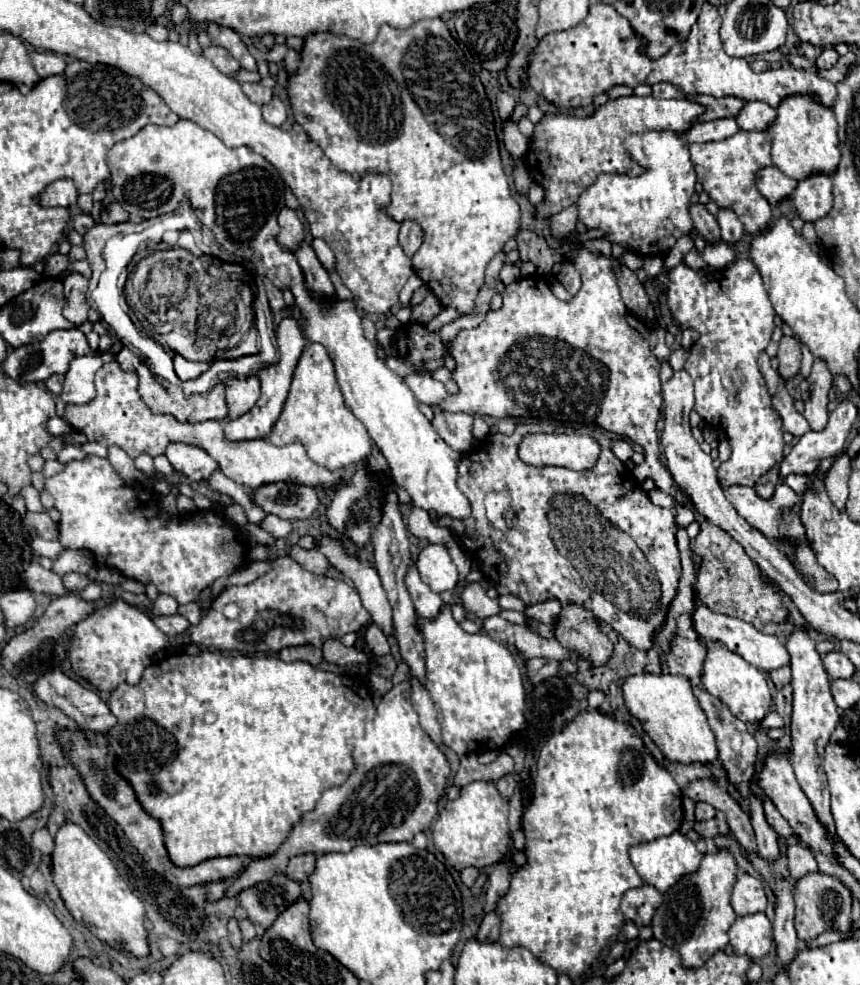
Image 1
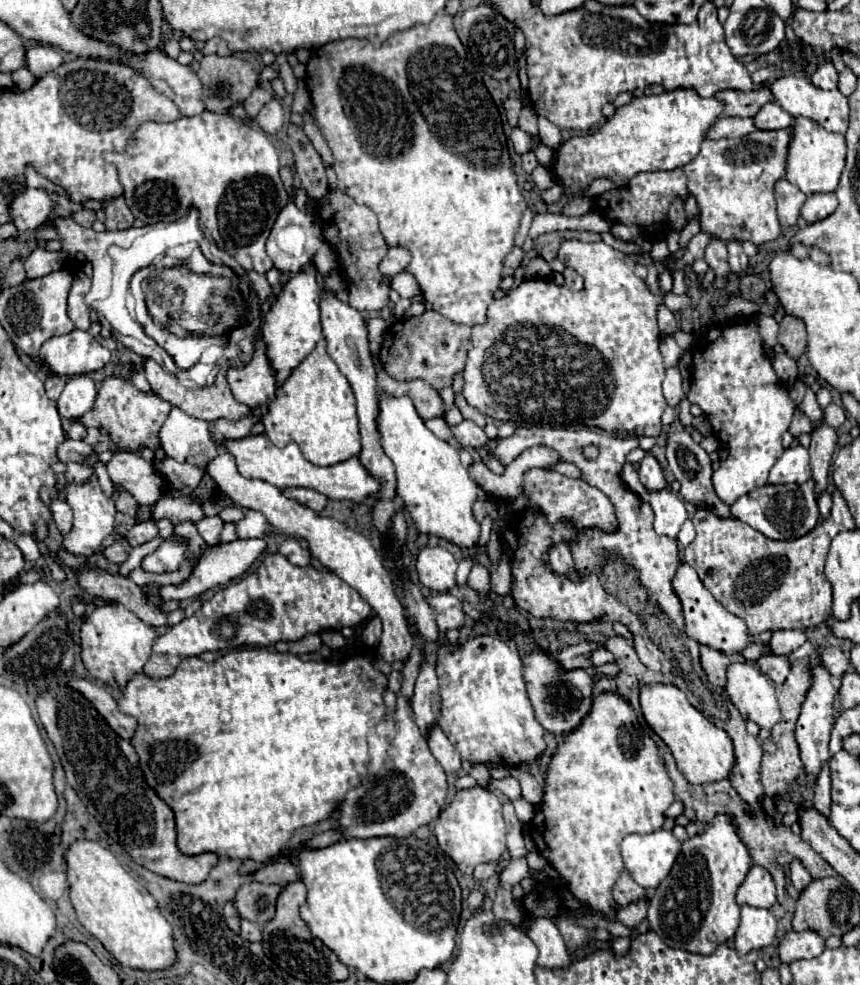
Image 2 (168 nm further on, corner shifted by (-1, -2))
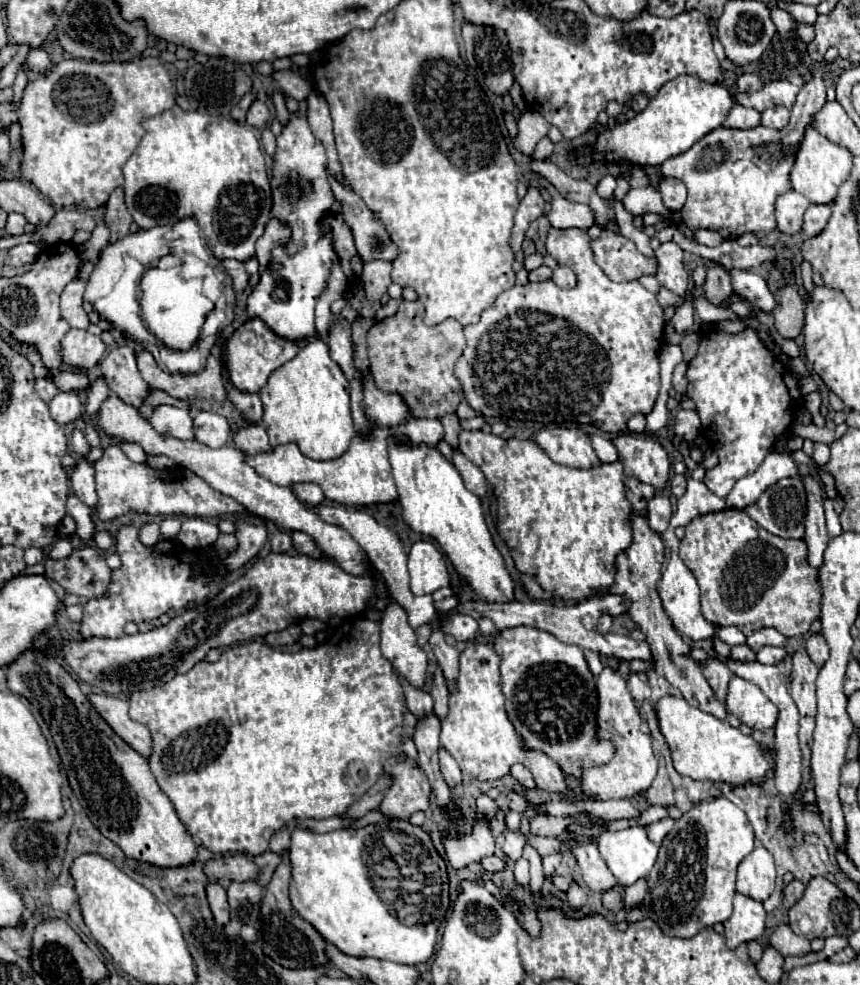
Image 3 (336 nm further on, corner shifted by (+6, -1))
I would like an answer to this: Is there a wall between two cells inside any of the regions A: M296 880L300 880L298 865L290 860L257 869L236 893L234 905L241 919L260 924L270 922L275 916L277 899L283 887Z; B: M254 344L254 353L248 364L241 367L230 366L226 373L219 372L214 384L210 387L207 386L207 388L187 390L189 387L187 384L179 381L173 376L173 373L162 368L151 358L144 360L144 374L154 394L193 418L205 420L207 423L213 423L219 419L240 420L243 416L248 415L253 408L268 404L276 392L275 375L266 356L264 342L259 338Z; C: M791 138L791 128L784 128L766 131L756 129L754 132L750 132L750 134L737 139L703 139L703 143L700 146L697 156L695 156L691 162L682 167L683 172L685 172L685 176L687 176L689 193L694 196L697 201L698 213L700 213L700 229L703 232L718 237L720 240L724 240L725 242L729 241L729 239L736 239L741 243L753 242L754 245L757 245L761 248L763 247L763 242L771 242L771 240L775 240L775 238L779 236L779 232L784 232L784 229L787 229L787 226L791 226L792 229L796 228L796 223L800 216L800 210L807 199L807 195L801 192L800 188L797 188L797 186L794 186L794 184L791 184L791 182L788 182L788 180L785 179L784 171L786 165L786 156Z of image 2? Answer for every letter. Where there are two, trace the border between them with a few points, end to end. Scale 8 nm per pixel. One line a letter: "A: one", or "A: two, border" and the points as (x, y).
A: two, border (250, 879), (274, 883), (282, 887)
B: two, border (226, 373), (225, 379), (232, 395), (240, 403), (252, 408)
C: two, border (784, 177), (781, 177), (773, 185), (777, 219), (784, 228)

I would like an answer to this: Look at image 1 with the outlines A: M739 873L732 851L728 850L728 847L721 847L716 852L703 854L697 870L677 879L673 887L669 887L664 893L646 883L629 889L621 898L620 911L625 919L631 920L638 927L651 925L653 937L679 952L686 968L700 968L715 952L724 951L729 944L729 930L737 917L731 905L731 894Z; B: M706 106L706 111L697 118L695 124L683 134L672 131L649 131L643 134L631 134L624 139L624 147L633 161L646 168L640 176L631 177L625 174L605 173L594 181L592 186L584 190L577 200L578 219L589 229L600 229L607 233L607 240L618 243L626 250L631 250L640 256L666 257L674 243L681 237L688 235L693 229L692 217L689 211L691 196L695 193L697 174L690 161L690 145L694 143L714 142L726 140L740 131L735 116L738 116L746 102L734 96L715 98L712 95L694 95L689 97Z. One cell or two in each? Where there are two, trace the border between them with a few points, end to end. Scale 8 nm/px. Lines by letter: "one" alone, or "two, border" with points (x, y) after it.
A: two, border (662, 893), (660, 903), (650, 920), (651, 924)
B: two, border (734, 117), (715, 119), (697, 121)

